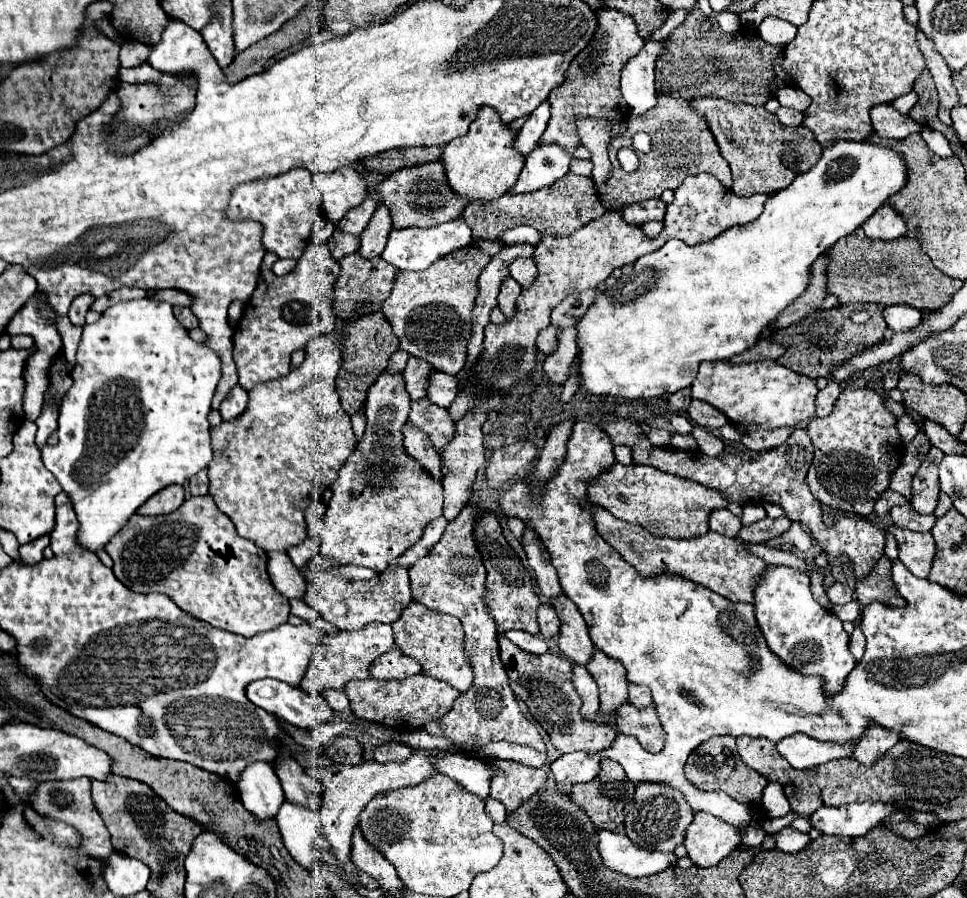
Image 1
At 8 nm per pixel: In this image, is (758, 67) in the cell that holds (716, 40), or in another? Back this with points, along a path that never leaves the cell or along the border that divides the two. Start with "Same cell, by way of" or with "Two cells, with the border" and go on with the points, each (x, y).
Same cell, by way of (737, 50)

